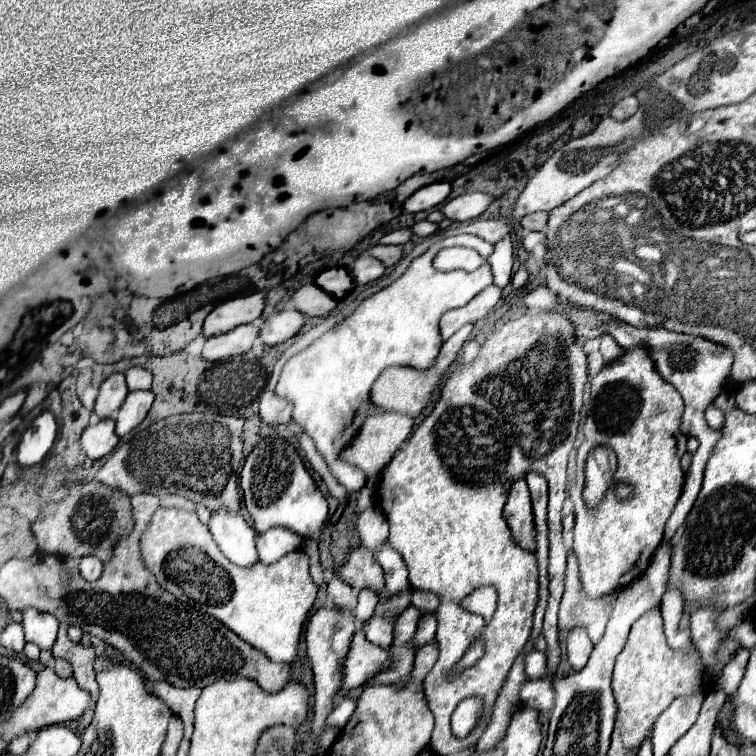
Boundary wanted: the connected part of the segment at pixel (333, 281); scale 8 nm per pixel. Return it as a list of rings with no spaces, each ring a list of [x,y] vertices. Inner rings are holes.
[[[329,268],[329,270],[323,270],[321,274],[317,274],[315,284],[319,288],[323,288],[325,292],[333,294],[339,300],[345,298],[355,288],[355,282],[351,280],[351,274],[347,272],[347,268]]]

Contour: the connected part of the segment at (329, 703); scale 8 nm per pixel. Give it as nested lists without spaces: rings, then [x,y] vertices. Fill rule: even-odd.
[[[319,608],[307,626],[305,632],[305,642],[307,642],[307,654],[311,658],[313,664],[313,680],[315,680],[315,706],[313,706],[313,732],[311,732],[311,740],[315,744],[317,750],[327,752],[331,748],[331,744],[335,742],[335,738],[339,736],[339,728],[331,728],[325,724],[329,712],[333,710],[337,698],[339,698],[339,690],[343,686],[343,662],[347,658],[349,652],[349,644],[351,644],[351,636],[355,634],[355,618],[351,612],[343,612],[343,610],[335,610],[335,608]]]

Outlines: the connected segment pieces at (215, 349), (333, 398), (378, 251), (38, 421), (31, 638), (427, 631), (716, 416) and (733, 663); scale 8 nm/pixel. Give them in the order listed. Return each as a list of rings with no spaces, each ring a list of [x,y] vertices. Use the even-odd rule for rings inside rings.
[[[255,324],[237,326],[231,332],[211,336],[205,342],[201,356],[205,360],[223,360],[223,358],[231,358],[231,356],[249,352],[253,342],[257,340],[257,336],[259,336],[259,326],[255,326]]]
[[[459,234],[435,242],[425,254],[411,262],[401,278],[363,300],[349,318],[293,356],[281,372],[275,392],[293,402],[293,420],[315,440],[331,474],[347,492],[361,490],[367,480],[359,468],[341,460],[341,452],[375,408],[369,394],[377,376],[389,366],[411,366],[417,370],[431,368],[443,346],[439,318],[451,308],[465,306],[473,296],[493,284],[489,264],[479,266],[473,274],[465,270],[435,270],[433,258],[445,246],[469,246],[485,258],[493,254],[493,246],[473,234]]]
[[[377,244],[377,246],[369,248],[367,252],[371,256],[375,256],[375,258],[379,258],[385,266],[393,266],[393,264],[397,264],[401,260],[403,246],[383,246],[383,244]]]
[[[45,410],[23,432],[21,442],[17,446],[17,462],[21,466],[41,464],[43,458],[53,448],[55,438],[57,438],[57,420],[49,410]]]
[[[27,608],[23,612],[23,628],[27,642],[37,644],[41,650],[51,650],[55,644],[59,622],[51,614],[39,612],[35,608]]]
[[[425,614],[421,620],[419,620],[419,626],[417,626],[417,632],[413,636],[413,650],[429,644],[435,640],[435,630],[437,630],[437,620],[433,614]]]
[[[711,404],[711,406],[707,408],[705,416],[707,416],[707,422],[709,422],[709,426],[711,426],[713,430],[719,430],[719,428],[723,426],[723,412],[721,412],[715,404]]]
[[[741,647],[722,670],[717,684],[724,690],[727,697],[731,697],[736,692],[745,672],[749,657],[749,650]]]

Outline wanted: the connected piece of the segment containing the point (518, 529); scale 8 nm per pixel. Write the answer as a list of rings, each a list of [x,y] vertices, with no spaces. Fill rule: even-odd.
[[[523,478],[513,484],[509,492],[509,500],[503,508],[503,516],[513,532],[515,542],[525,550],[535,552],[535,522],[531,512],[529,488]]]

